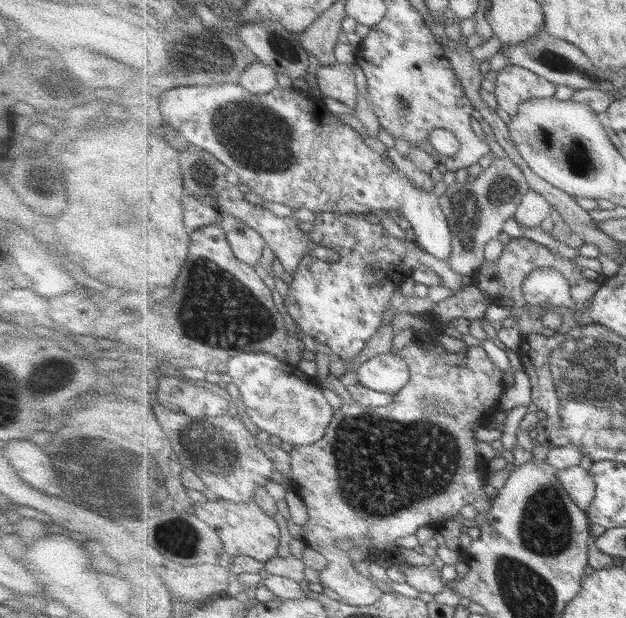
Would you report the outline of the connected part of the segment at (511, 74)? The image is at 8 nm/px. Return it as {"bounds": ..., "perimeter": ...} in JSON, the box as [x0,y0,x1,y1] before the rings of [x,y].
{"bounds":[494,64,557,117],"perimeter":[[[508,64],[497,72],[494,94],[499,107],[511,117],[518,114],[523,102],[533,98],[552,98],[556,93],[557,84],[526,68]]]}

